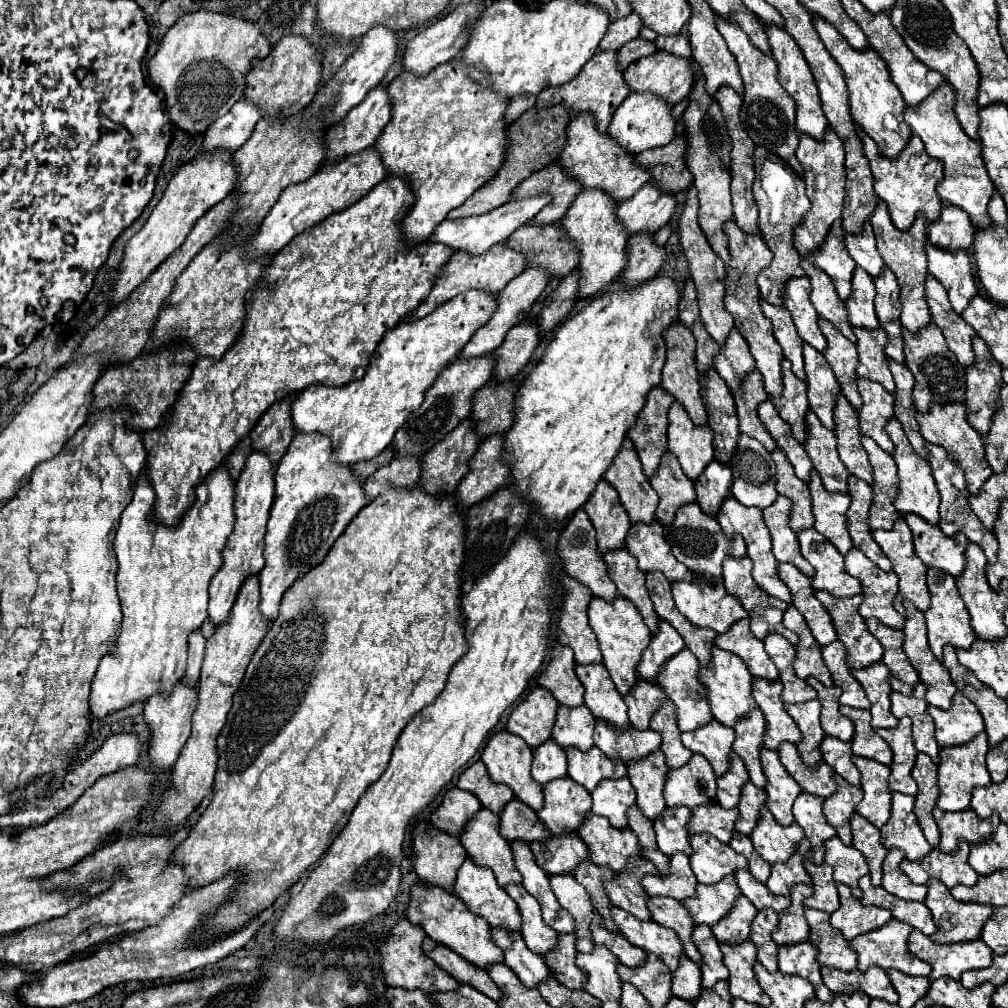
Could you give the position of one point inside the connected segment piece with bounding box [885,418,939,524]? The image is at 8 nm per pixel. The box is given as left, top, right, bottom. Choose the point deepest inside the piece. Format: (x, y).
(917, 493)

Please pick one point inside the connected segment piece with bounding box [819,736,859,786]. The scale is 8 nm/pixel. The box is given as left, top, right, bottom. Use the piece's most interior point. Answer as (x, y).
(836, 753)

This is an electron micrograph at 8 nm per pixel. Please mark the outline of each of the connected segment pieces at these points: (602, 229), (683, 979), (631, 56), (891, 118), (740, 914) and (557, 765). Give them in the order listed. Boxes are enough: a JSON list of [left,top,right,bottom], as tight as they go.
[[559,190,627,298],[671,954,701,1000],[617,38,657,72],[813,16,911,158],[711,894,757,944],[531,740,567,784]]

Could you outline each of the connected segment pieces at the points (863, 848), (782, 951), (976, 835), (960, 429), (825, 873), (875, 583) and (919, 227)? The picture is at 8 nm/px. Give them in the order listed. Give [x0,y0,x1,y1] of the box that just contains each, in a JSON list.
[[851,812,885,886],[777,942,833,1002],[933,808,1001,852],[915,402,993,494],[803,856,839,914],[845,548,905,628],[869,198,931,332]]

